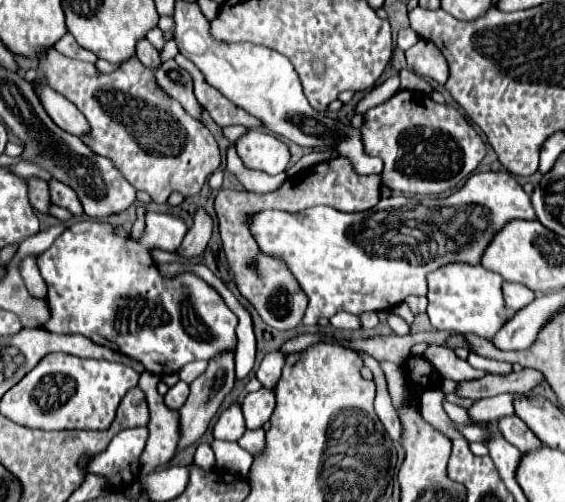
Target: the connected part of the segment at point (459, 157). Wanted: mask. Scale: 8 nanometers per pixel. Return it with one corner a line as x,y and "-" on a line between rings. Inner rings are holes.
397,91
385,103
369,109
365,113
365,125
361,127
363,143
369,155
375,155
383,161
383,185
391,191
405,191
405,193
419,193
419,195
433,195
455,189
459,183
465,181
469,173
477,169
481,159
485,157
485,145
481,135
467,123
467,119
453,107
437,105
429,95
421,91

